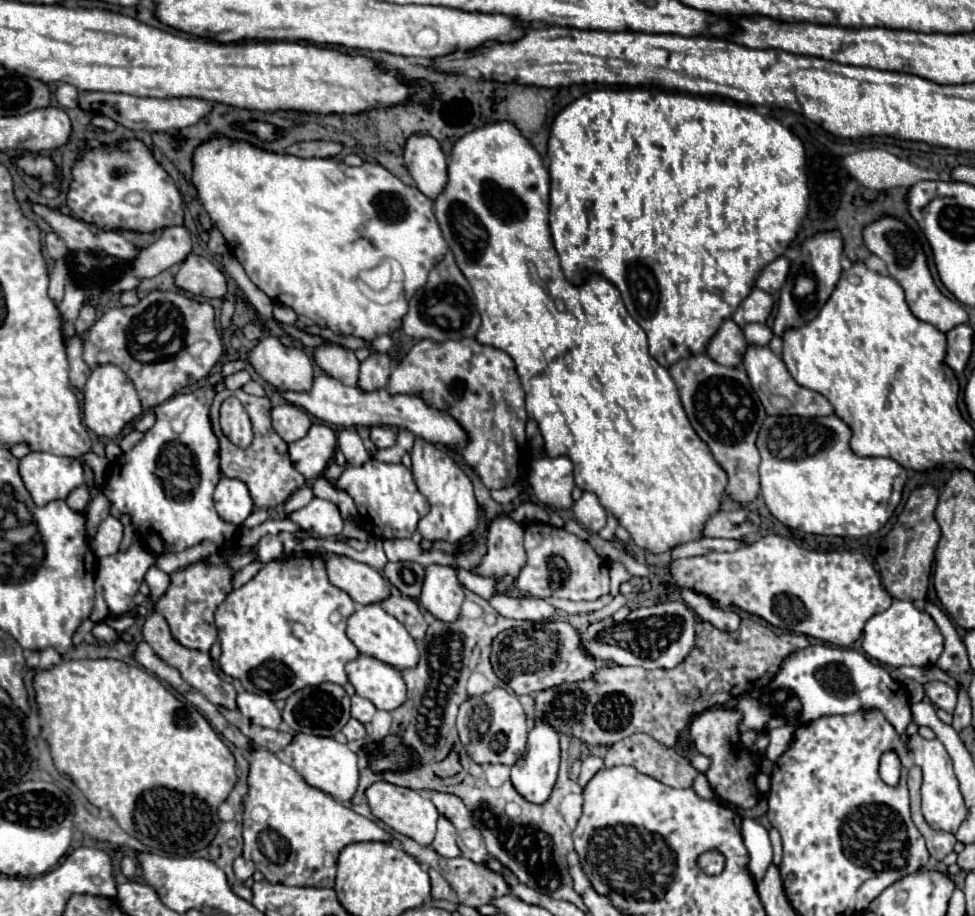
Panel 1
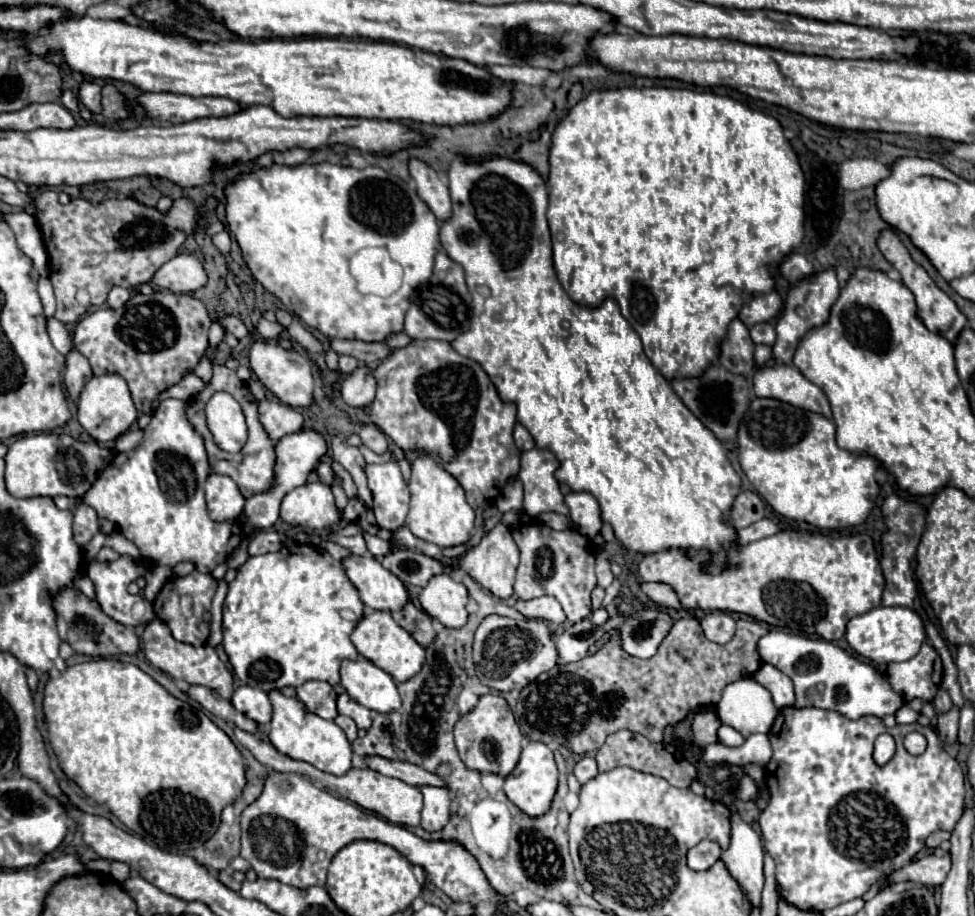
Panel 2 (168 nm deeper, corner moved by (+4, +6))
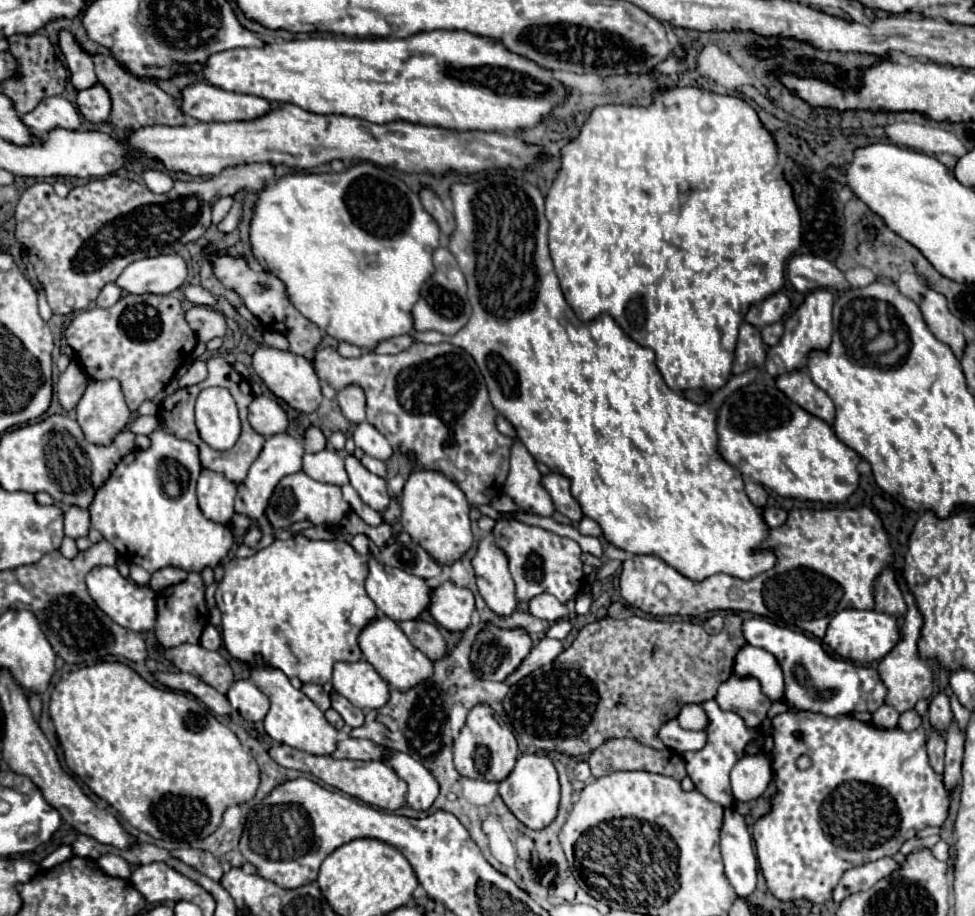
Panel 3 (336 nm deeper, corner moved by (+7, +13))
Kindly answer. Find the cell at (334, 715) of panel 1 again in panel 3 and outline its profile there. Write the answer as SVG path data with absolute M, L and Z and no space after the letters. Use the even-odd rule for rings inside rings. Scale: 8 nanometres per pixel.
M303 684L301 690L321 708L321 710L327 710L331 708L331 702L329 702L329 694L323 690L323 686L319 684Z

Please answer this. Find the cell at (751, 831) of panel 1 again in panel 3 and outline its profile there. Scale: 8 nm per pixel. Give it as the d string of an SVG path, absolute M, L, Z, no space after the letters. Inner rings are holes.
M725 808L725 820L721 828L721 856L725 874L735 892L741 898L749 896L757 886L757 856L743 816L731 808Z

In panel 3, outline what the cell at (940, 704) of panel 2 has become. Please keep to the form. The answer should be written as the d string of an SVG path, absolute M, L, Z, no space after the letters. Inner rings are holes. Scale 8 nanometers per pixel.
M939 692L933 696L931 704L929 704L929 720L931 720L931 726L939 732L945 732L945 728L949 726L953 718L953 712L951 712L951 706L949 706L949 698L947 694Z

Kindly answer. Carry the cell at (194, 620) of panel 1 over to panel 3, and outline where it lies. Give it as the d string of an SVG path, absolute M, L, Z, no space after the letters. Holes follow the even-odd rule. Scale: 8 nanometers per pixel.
M191 572L183 582L173 584L173 596L171 586L157 592L157 626L155 636L165 648L173 648L185 642L197 644L201 638L203 628L209 624L209 610L205 604L205 584L201 580L201 574Z

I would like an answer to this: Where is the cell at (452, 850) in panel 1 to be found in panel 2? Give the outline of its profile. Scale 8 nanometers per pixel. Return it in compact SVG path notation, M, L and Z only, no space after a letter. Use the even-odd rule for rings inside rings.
M420 785L420 791L424 795L420 825L426 831L442 829L450 819L450 803L452 803L450 791L446 787L432 787L432 785Z

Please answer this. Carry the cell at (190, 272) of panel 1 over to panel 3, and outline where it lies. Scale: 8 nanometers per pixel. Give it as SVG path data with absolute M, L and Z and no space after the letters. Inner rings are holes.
M161 254L143 258L127 266L117 284L131 294L171 294L187 278L187 262L179 254Z

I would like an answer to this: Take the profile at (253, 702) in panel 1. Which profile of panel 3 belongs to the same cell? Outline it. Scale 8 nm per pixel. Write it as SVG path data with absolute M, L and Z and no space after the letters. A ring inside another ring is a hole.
M237 680L227 692L231 706L251 722L261 722L269 710L269 698L251 682L251 680Z

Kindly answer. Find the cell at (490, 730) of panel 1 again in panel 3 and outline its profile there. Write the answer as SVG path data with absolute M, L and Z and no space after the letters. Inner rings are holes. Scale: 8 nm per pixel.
M487 704L473 706L453 746L453 760L455 760L455 768L459 770L459 774L467 778L499 782L515 768L517 754L519 754L519 748L517 748L517 740L511 728L497 718L495 710Z

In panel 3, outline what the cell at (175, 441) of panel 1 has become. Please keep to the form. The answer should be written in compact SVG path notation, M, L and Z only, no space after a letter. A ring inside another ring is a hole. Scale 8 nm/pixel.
M159 422L159 428L149 434L151 446L147 450L133 450L123 456L117 468L111 472L109 480L97 488L95 498L89 506L91 526L103 534L107 542L115 546L119 558L125 562L135 562L147 572L155 572L165 566L179 566L187 572L201 572L205 566L215 568L231 550L233 534L227 524L213 522L205 518L197 506L197 478L201 472L199 450L191 440L181 440L167 432Z

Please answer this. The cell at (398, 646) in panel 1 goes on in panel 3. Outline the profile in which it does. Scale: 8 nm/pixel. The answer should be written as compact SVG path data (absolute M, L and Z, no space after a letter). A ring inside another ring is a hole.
M379 614L361 630L359 648L365 660L371 662L375 670L379 670L379 674L383 674L383 678L397 690L409 690L411 686L415 686L415 682L423 682L423 678L427 678L427 674L431 674L433 670L433 662L423 652L419 652L401 632L397 622L385 614Z

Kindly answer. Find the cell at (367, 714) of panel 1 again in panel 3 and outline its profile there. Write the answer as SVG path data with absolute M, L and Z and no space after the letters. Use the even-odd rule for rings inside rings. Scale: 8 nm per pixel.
M331 692L331 706L343 716L345 724L349 724L349 726L353 726L353 728L357 728L357 726L361 726L361 724L365 722L363 710L357 708L357 706L353 706L347 698L343 698L343 696L337 694L337 692Z

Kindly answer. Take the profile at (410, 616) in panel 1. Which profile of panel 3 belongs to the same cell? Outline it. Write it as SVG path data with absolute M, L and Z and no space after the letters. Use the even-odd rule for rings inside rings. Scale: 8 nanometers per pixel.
M405 620L405 622L399 622L399 628L407 634L413 646L419 646L419 650L427 654L427 658L435 660L439 658L439 654L447 652L445 640L435 624L425 620Z

